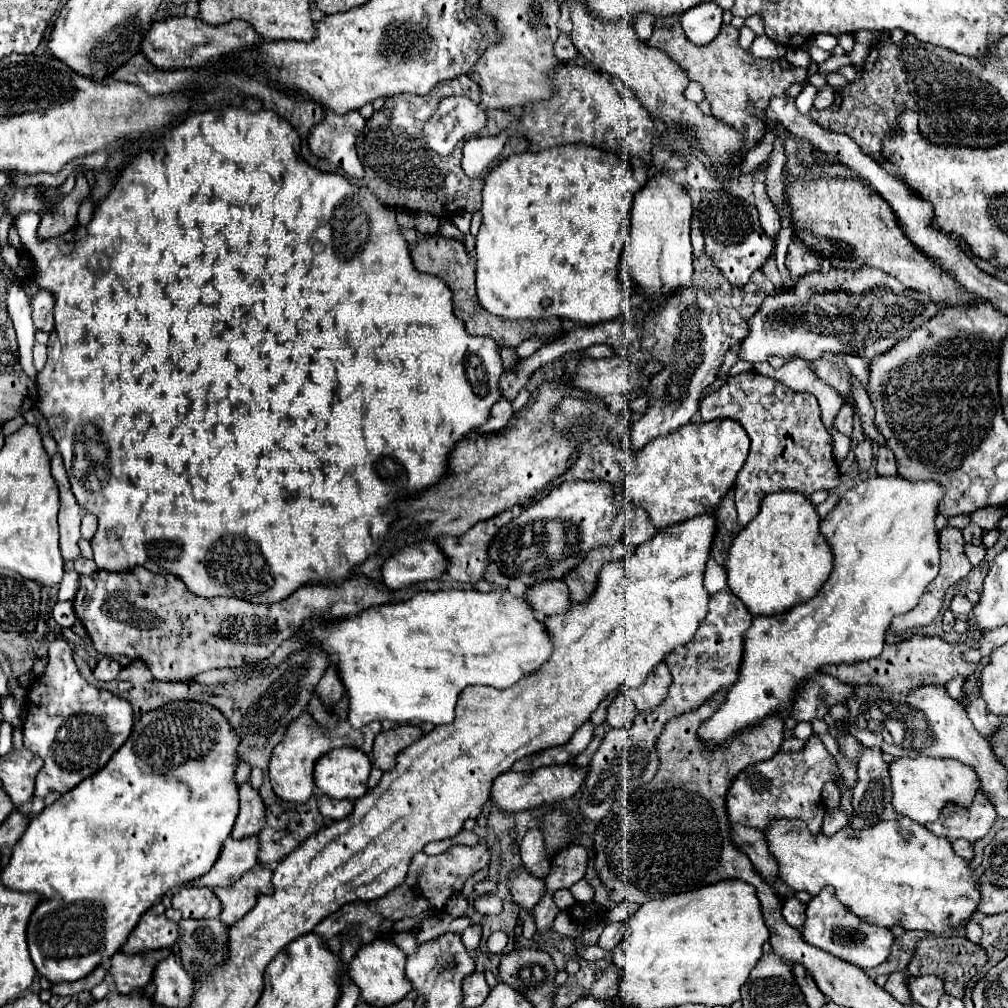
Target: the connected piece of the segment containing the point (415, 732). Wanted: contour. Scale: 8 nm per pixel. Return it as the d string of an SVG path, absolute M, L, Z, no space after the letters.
M413 724L397 726L393 730L385 730L375 738L373 746L373 766L381 770L391 770L397 764L397 754L405 750L409 744L419 740L423 736L423 730Z

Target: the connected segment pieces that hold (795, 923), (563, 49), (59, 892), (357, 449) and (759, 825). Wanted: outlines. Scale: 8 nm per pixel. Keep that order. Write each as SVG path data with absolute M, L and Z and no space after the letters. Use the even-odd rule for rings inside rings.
M789 898L783 904L783 918L787 920L789 926L801 930L803 922L805 922L805 904L799 902L797 898Z
M561 34L561 36L557 38L557 42L555 42L555 54L557 54L559 60L571 62L579 52L577 52L577 48L573 46L571 38L569 38L567 34Z
M179 700L173 704L165 704L165 708L157 708L153 712L141 714L135 724L129 740L111 756L109 764L101 768L101 772L89 776L89 780L83 780L73 792L63 794L59 800L55 800L51 806L43 808L41 814L31 818L29 828L13 848L11 862L1 870L1 882L7 888L13 890L33 890L43 896L41 904L35 908L29 928L27 928L27 942L29 942L29 952L31 960L41 976L45 976L49 982L75 982L93 972L105 958L111 958L113 952L117 952L131 930L137 926L139 918L169 890L175 890L179 886L185 886L197 876L205 876L209 868L217 862L217 856L221 852L223 842L229 838L231 828L235 824L237 812L239 812L239 796L237 796L237 782L235 782L235 768L239 764L239 754L237 754L237 734L233 728L229 728L229 722L217 708L209 704L201 704L197 700Z
M225 108L221 112L199 112L177 124L163 140L157 150L143 150L137 156L129 156L125 160L125 166L121 168L119 176L113 182L111 192L95 206L93 218L87 226L77 226L69 232L45 241L39 241L35 232L41 222L41 216L37 214L21 214L15 220L15 227L21 241L29 250L29 256L35 266L35 282L39 288L45 288L53 294L55 306L53 306L53 316L55 316L55 328L49 334L47 342L47 364L37 376L37 388L39 388L39 410L43 412L51 436L55 438L59 452L65 462L65 470L73 488L73 494L77 502L87 510L93 512L99 518L99 530L91 540L93 554L95 554L95 564L99 570L109 570L109 572L125 572L127 568L133 566L145 566L147 570L155 572L161 570L165 574L173 574L185 582L185 586L195 594L203 598L213 598L213 596L233 596L239 600L247 602L257 602L257 604L275 604L285 600L285 596L293 594L301 584L307 582L323 582L323 584L339 584L341 580L347 578L347 574L379 550L383 544L383 538L387 534L389 524L393 524L393 508L397 498L407 498L415 492L425 490L431 484L437 484L445 472L447 472L447 458L449 452L455 448L455 444L469 432L473 432L477 426L487 422L491 406L501 398L499 392L499 376L503 372L503 364L499 358L499 346L485 338L485 336L471 336L465 332L465 324L455 318L453 314L453 304L451 304L451 290L447 284L431 274L421 274L411 262L409 256L409 246L405 238L399 232L399 226L395 222L395 210L389 206L383 206L373 192L365 186L353 186L349 180L345 180L341 174L331 174L331 172L321 172L313 166L309 166L301 156L299 156L299 134L295 128L279 118L273 110L259 110L259 112L249 112L245 108ZM323 242L325 250L323 252L313 252L313 244ZM105 252L111 260L111 268L103 272L101 276L95 276L89 268L89 260L97 254Z
M813 734L801 752L779 750L771 760L755 762L743 768L727 790L727 816L731 822L739 822L757 830L765 830L771 820L787 816L801 818L809 830L817 834L823 824L825 806L821 802L821 788L827 780L835 780L837 762L827 752L817 734Z

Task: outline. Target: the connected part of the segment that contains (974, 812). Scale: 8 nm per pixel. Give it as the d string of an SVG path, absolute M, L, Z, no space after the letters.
M979 792L969 810L945 806L939 818L927 824L927 830L933 832L935 836L945 836L949 840L965 838L969 842L977 842L979 838L983 838L989 832L995 818L997 818L995 808Z

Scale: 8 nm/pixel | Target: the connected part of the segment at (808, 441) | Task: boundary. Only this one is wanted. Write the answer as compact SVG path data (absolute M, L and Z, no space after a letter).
M745 372L737 376L729 376L727 382L713 392L711 396L705 396L699 404L699 412L703 416L703 422L711 420L723 420L731 418L737 420L747 436L751 438L751 450L747 456L745 466L739 470L735 480L735 504L739 512L739 524L747 526L755 518L755 510L759 510L759 500L763 500L765 494L777 492L777 490L795 490L805 496L811 496L817 490L831 490L839 486L839 468L831 452L831 436L821 420L821 410L817 404L817 398L809 392L795 392L787 388L785 384L767 378L763 374Z

